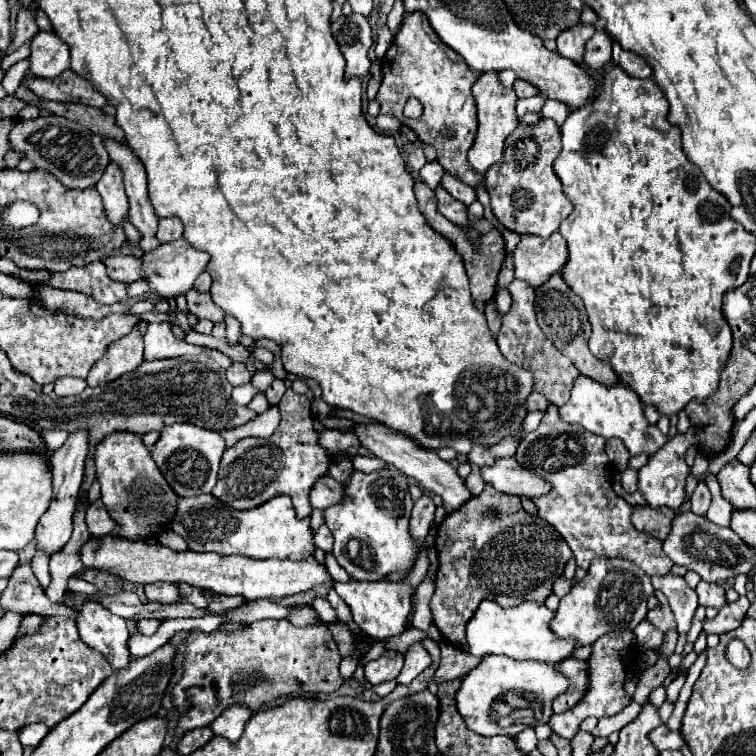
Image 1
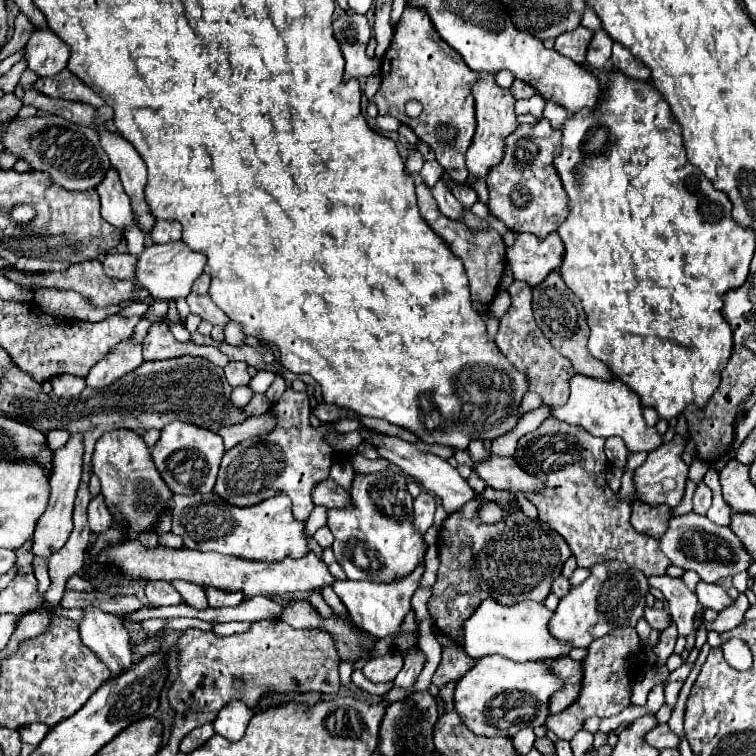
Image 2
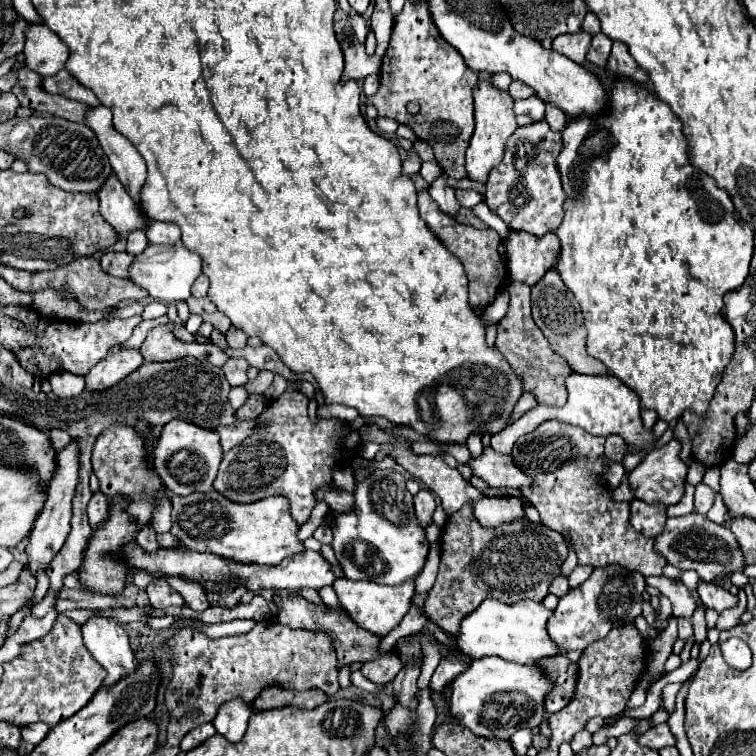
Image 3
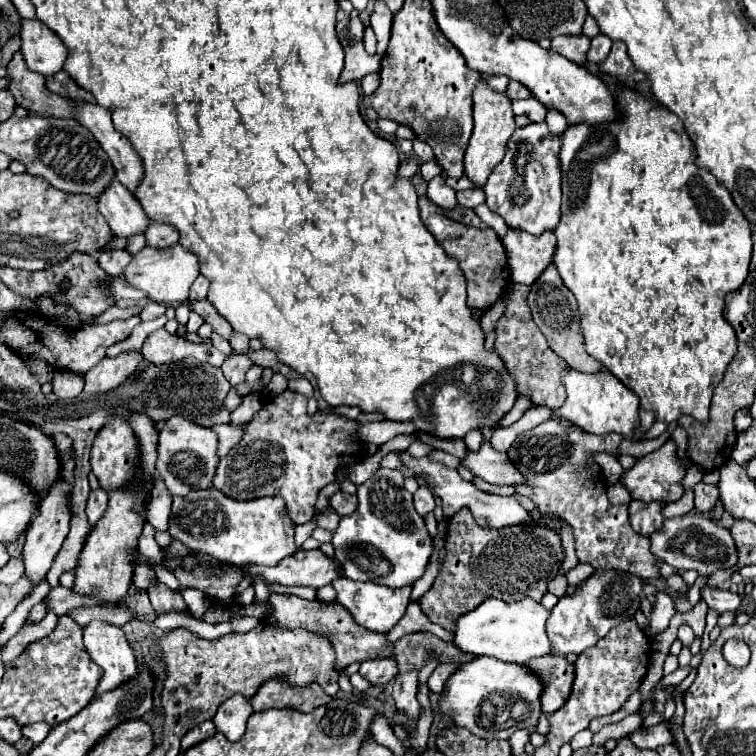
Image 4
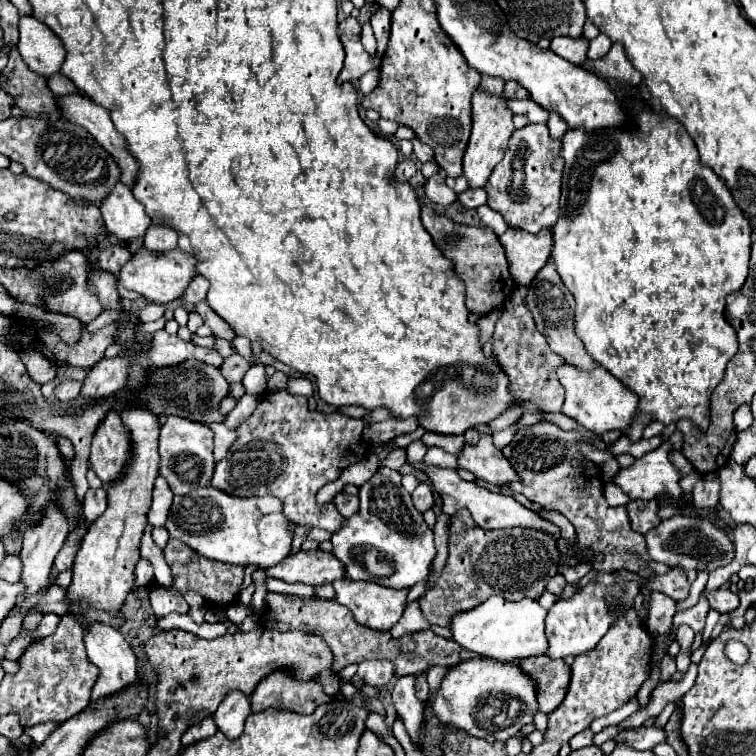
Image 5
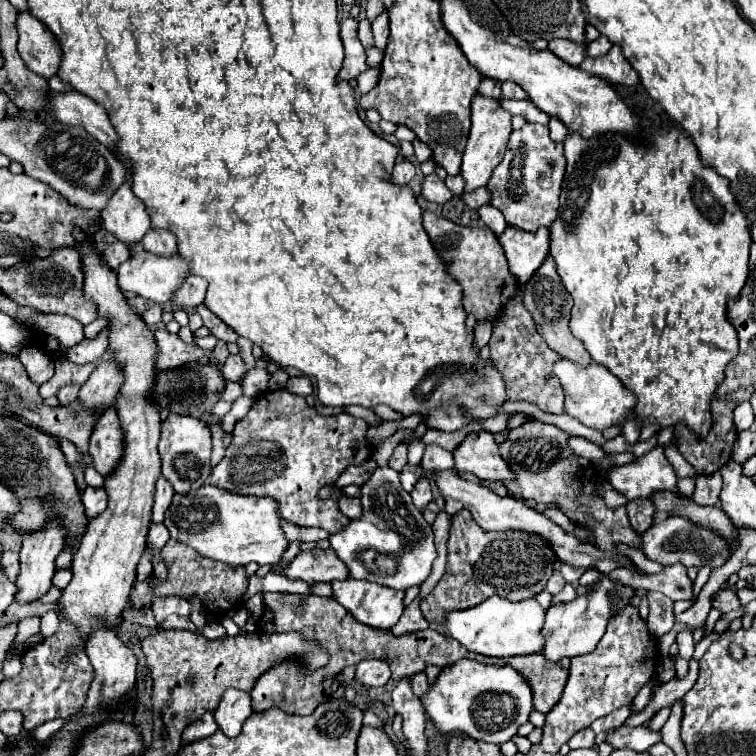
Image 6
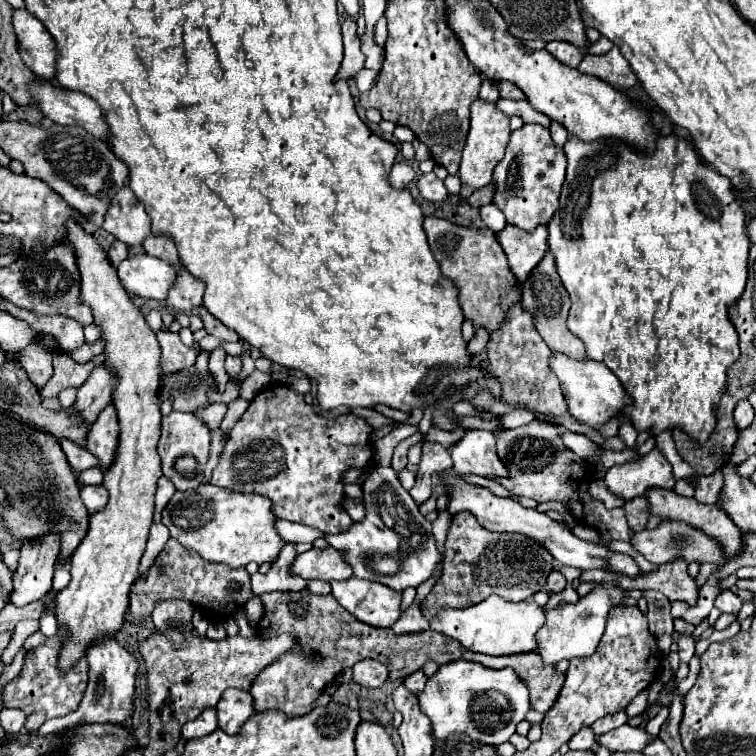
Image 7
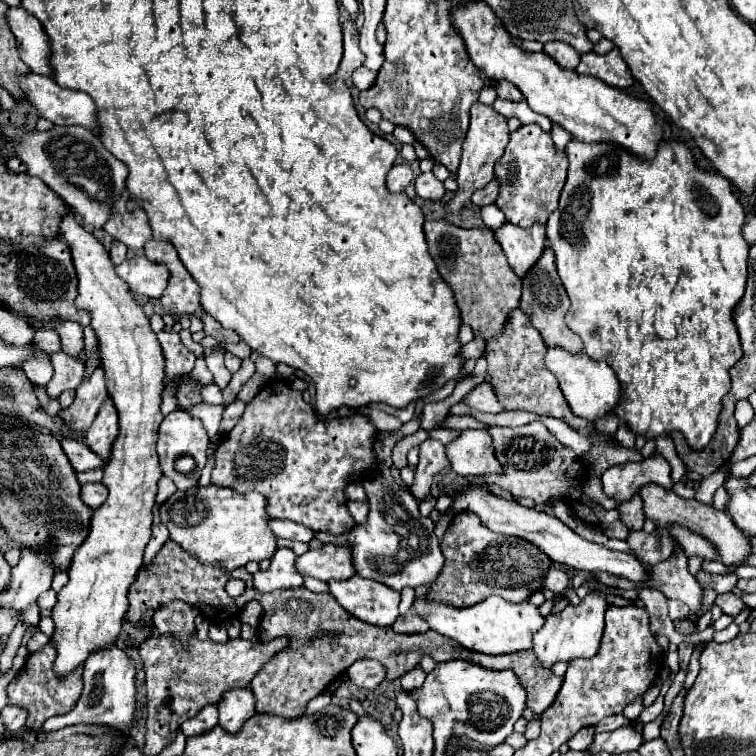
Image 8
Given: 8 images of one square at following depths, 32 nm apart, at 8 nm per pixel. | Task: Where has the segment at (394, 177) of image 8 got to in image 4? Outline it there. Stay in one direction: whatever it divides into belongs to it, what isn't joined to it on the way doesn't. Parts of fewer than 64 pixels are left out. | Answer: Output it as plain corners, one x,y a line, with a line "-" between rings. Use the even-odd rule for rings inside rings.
408,156
404,162
400,162
400,168
398,168
398,176
400,178
412,178
418,170
418,160
414,156

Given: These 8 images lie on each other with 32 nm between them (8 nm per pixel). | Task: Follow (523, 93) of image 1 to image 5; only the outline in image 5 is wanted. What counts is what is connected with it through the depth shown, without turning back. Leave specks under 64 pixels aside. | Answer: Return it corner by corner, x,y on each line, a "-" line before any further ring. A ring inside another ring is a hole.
506,82
506,86
504,86
504,98
528,98
528,92
520,86
520,84
516,84
516,82

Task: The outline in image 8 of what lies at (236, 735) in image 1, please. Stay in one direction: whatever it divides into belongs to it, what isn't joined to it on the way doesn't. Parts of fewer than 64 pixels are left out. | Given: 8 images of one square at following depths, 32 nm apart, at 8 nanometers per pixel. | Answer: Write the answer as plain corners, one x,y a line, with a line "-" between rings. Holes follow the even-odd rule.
252,688
228,690
218,704
220,726
228,732
238,732
244,726
244,722
256,714
254,702
256,702
256,698
254,698

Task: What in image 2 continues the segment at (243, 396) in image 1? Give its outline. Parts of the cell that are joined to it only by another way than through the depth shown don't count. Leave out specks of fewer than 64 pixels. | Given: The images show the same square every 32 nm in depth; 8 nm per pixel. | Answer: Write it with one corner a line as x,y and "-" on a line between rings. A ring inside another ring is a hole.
240,386
240,388
234,388
234,390
232,390
230,400
232,400
232,404
234,404
236,408
242,408
242,406
248,404
250,396
252,396
252,390
250,390
248,386

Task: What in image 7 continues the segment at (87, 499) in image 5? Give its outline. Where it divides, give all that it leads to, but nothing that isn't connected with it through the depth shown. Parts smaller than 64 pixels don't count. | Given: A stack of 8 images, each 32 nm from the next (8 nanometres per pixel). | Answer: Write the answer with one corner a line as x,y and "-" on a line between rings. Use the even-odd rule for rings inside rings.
100,484
100,486
82,486
82,502
86,504
86,508
88,508
88,512
90,514
94,514
94,512
98,512
102,506
104,506
104,502
108,500
108,490

